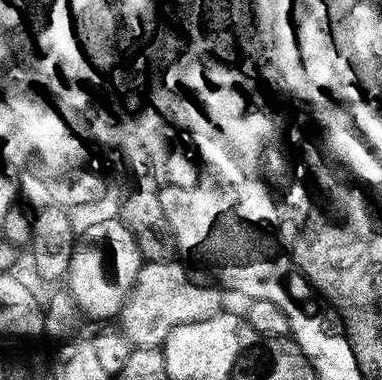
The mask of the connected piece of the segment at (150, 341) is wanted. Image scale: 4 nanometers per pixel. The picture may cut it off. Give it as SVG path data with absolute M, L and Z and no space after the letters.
M145 262L142 265L119 315L119 328L134 348L164 347L167 336L181 324L211 320L211 316L222 313L222 291L216 285L200 286L179 262Z

